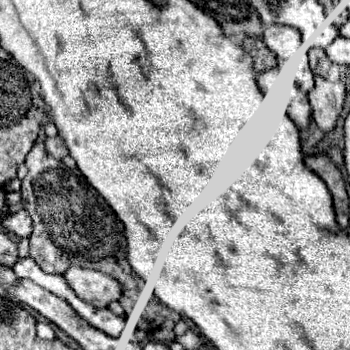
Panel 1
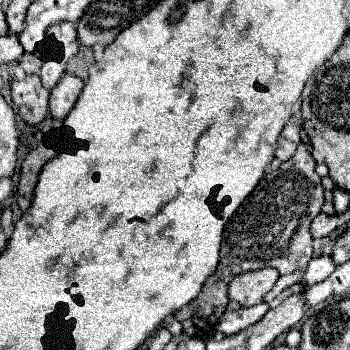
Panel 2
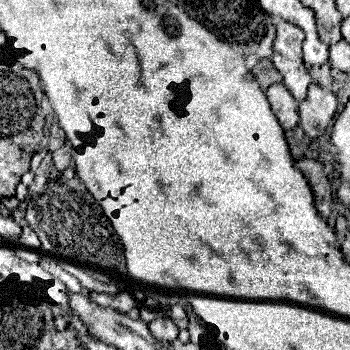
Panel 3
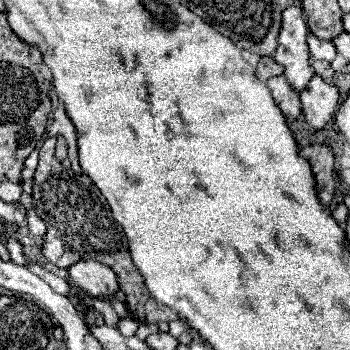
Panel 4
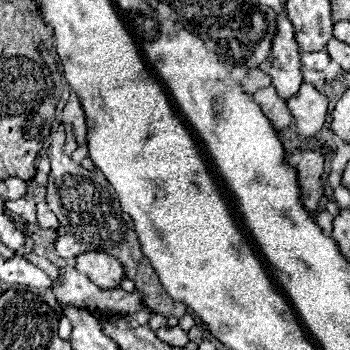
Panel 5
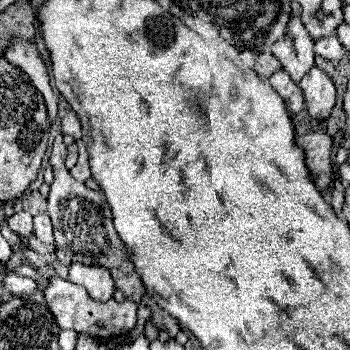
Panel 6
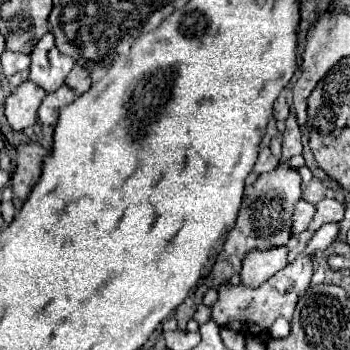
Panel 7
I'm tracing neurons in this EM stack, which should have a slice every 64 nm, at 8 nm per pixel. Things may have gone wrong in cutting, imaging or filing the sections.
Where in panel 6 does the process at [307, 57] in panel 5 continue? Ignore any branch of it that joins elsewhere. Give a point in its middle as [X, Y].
[331, 48]

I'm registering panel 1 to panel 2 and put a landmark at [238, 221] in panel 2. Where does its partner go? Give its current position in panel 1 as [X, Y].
[108, 219]

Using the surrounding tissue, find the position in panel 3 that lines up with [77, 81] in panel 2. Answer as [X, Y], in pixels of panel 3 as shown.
[270, 89]

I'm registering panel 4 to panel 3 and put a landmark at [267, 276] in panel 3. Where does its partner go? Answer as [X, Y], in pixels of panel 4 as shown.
[270, 262]

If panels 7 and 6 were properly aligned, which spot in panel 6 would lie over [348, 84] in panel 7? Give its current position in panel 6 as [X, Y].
[4, 95]

